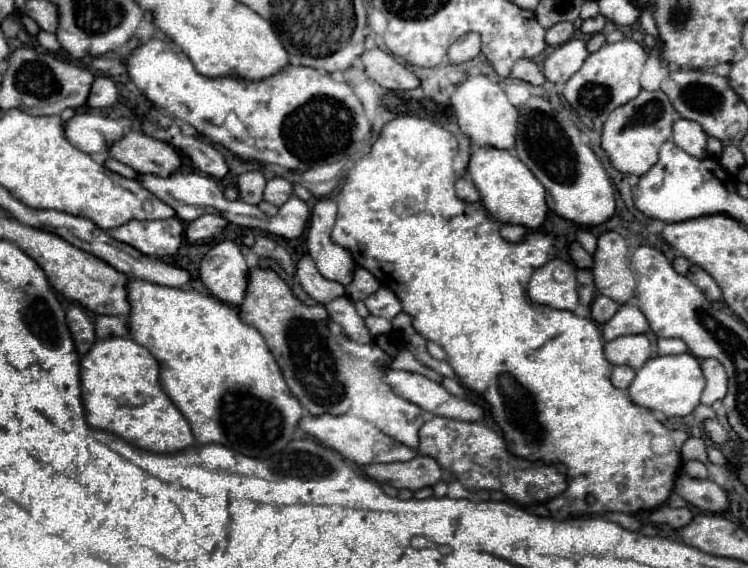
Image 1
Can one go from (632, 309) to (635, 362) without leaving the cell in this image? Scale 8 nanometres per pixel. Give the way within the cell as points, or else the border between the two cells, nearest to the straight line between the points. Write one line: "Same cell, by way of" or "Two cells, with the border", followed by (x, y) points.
Two cells, with the border (605, 342), (611, 342), (616, 338), (621, 338), (627, 335), (648, 335)

